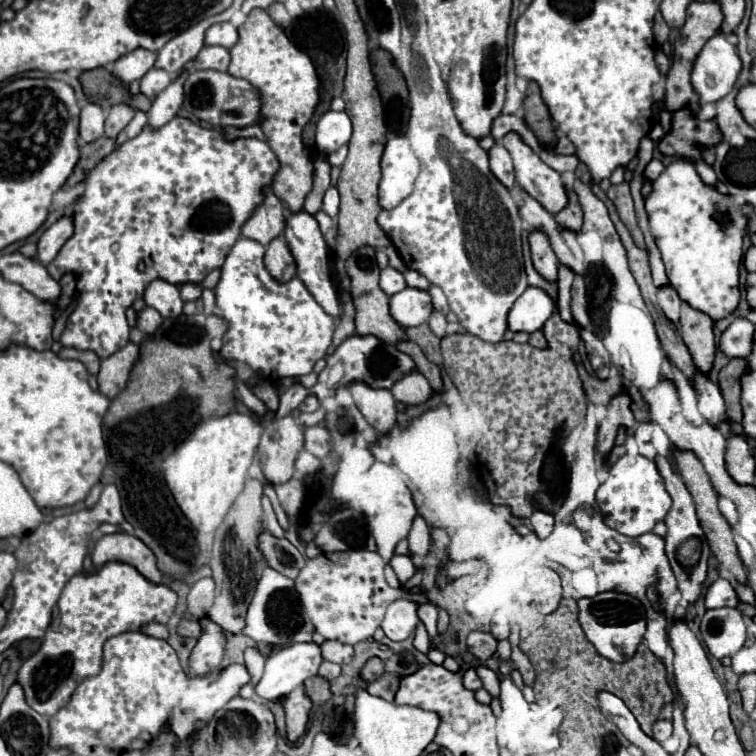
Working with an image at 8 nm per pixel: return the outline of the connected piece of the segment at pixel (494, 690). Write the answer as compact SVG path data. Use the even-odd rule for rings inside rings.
M478 666L478 668L476 668L476 674L480 676L480 680L482 680L482 684L484 684L484 690L488 690L488 694L490 694L492 698L498 698L498 694L500 694L500 680L498 680L496 672L488 670L486 666Z

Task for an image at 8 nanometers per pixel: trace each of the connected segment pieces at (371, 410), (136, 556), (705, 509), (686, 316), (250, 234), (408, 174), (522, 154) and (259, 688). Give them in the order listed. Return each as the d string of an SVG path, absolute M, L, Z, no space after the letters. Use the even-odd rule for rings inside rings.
M352 382L348 390L352 392L352 398L368 424L380 434L386 434L392 426L396 426L396 400L390 390L372 388L364 382Z
M108 534L102 536L92 552L92 564L98 570L108 562L124 562L134 566L146 580L154 584L164 584L162 572L156 568L156 558L144 542L130 534Z
M676 448L676 450L672 452L672 456L674 456L676 472L680 474L680 478L684 480L684 484L686 484L686 488L688 488L688 492L690 492L692 498L694 498L696 516L698 516L698 522L700 522L700 526L702 526L702 530L704 530L704 536L706 536L706 540L708 540L708 544L710 544L712 554L718 558L720 566L726 568L738 582L746 582L744 566L742 566L742 562L740 562L740 556L738 556L738 550L736 550L736 544L734 544L732 528L728 526L726 518L724 518L724 516L720 514L720 510L718 510L718 494L716 494L716 490L712 488L710 478L708 478L708 474L706 474L702 462L700 462L700 460L696 458L696 454L690 452L690 450L678 450L678 448Z
M682 302L680 308L680 334L692 354L694 366L708 374L714 362L716 346L714 346L714 334L712 334L712 318L706 316L700 310L690 308L686 302Z
M264 188L262 204L250 214L250 218L242 226L242 234L260 244L268 244L272 238L280 236L284 230L284 208L282 202L274 196L272 188Z
M392 134L382 154L382 178L378 184L378 202L384 210L398 206L410 192L420 174L420 162L412 154L404 136Z
M510 132L504 136L502 146L510 152L514 160L516 182L524 188L532 198L536 198L550 214L558 214L566 204L566 188L556 170L540 160L540 156L526 146L518 134Z
M292 644L268 656L264 676L254 686L254 692L264 700L280 700L288 696L306 678L318 674L322 662L318 644Z

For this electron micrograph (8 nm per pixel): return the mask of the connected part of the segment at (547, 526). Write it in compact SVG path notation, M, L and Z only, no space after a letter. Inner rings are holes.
M536 510L530 516L530 526L532 526L532 532L538 538L546 538L552 532L552 528L554 528L554 516L552 514L546 514L542 510Z

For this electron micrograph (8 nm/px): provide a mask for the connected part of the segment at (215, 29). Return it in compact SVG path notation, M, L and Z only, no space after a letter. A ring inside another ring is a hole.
M230 22L212 24L204 34L204 42L208 46L218 44L218 46L224 46L224 48L232 48L238 42L238 30Z

